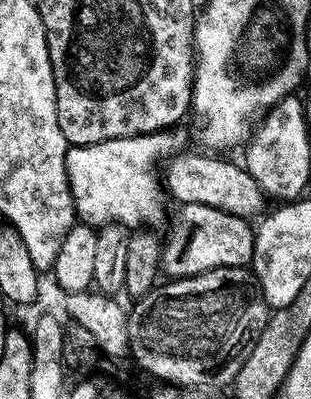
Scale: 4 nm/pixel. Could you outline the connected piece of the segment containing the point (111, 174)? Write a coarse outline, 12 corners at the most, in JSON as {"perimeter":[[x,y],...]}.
{"perimeter":[[169,128],[69,146],[79,221],[156,228]]}

